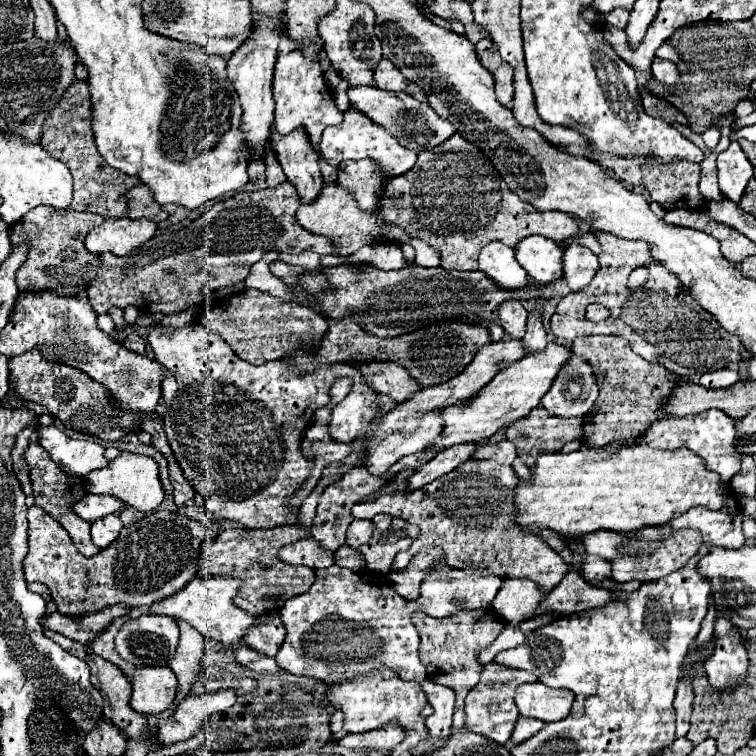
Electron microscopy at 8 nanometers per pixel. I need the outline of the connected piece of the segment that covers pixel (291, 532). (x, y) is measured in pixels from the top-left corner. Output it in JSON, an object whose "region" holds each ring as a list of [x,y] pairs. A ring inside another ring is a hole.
{"region":[[[276,526],[276,528],[268,528],[268,530],[222,530],[214,542],[206,542],[206,544],[204,544],[204,550],[202,550],[200,560],[198,560],[198,574],[200,574],[200,576],[212,576],[212,574],[228,574],[228,576],[238,576],[238,578],[243,580],[243,583],[241,589],[234,598],[234,603],[237,606],[244,608],[244,610],[248,610],[248,612],[252,612],[252,614],[260,614],[260,612],[264,612],[264,610],[278,610],[278,608],[280,608],[280,606],[282,606],[287,599],[306,592],[306,590],[310,588],[316,579],[315,570],[303,565],[290,565],[282,562],[278,558],[278,550],[280,550],[282,546],[286,546],[286,544],[290,544],[290,542],[298,542],[298,540],[302,540],[302,538],[308,538],[308,536],[310,536],[310,532],[308,532],[304,526]],[[263,594],[264,596],[266,596],[266,594],[268,594],[268,596],[284,596],[284,600],[282,600],[282,604],[276,604],[276,602],[274,602],[274,604],[256,604],[256,602],[260,602],[260,598],[262,598]]]}

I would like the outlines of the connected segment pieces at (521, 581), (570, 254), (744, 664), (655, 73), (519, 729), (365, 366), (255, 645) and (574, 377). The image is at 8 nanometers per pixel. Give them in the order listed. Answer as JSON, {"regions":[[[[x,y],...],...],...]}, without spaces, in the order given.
{"regions":[[[[504,578],[502,580],[502,588],[498,590],[498,594],[496,594],[494,602],[492,602],[492,608],[508,622],[508,626],[514,626],[512,622],[524,622],[530,616],[534,616],[536,608],[540,606],[542,600],[544,600],[544,592],[532,580],[526,580],[526,578]]],[[[574,240],[564,248],[562,260],[564,260],[564,278],[568,280],[572,292],[588,286],[588,282],[600,268],[598,256]]],[[[728,616],[716,618],[714,652],[704,662],[704,672],[714,688],[730,690],[742,684],[748,672],[748,652],[744,648],[744,632],[732,624]]],[[[654,58],[654,62],[652,62],[652,78],[656,82],[660,82],[660,84],[676,86],[680,82],[680,72],[678,72],[674,62],[662,60],[662,58]]],[[[520,716],[520,720],[516,722],[516,728],[514,728],[514,734],[512,734],[510,740],[512,740],[514,744],[522,744],[524,740],[528,740],[528,738],[532,738],[536,732],[540,732],[544,726],[546,726],[544,720]]],[[[354,362],[352,366],[360,368],[360,372],[366,376],[368,384],[380,394],[386,394],[398,402],[406,402],[412,398],[418,390],[422,390],[422,384],[410,376],[406,368],[400,368],[392,362]]],[[[272,618],[272,624],[260,624],[260,628],[252,628],[248,636],[244,636],[244,644],[264,656],[276,656],[282,640],[284,640],[284,626],[280,618]]],[[[572,356],[556,376],[550,392],[542,398],[542,406],[560,418],[584,418],[598,398],[598,384],[592,368]]]]}

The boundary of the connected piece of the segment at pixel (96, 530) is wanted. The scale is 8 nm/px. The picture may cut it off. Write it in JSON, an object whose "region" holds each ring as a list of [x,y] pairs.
{"region":[[[108,514],[108,516],[92,522],[92,542],[102,550],[118,538],[120,530],[122,530],[120,518],[116,514]]]}

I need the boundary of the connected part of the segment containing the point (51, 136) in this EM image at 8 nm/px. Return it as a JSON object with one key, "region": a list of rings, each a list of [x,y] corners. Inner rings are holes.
{"region":[[[76,80],[70,88],[66,88],[62,100],[56,104],[54,110],[44,120],[44,134],[42,134],[42,148],[56,160],[64,162],[70,168],[74,180],[74,198],[72,204],[60,212],[92,212],[104,218],[122,218],[128,212],[128,198],[126,192],[140,184],[136,176],[128,176],[118,172],[116,168],[104,164],[96,144],[94,144],[94,130],[92,130],[92,98],[86,80]]]}

